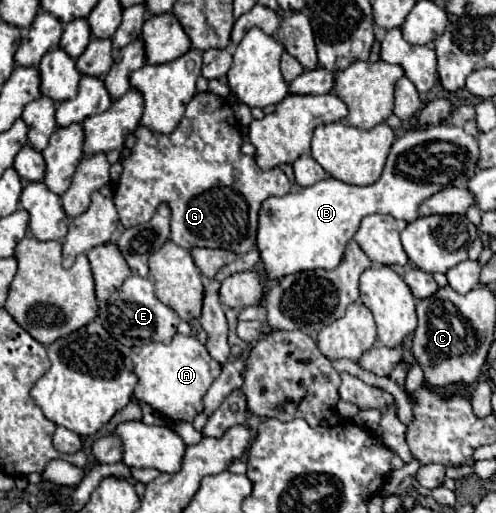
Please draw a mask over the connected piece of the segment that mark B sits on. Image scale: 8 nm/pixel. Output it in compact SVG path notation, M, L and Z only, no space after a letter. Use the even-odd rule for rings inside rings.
M446 122L432 124L432 126L416 126L412 130L406 130L400 138L396 138L396 142L390 148L388 162L384 166L384 172L382 172L380 180L370 184L370 186L354 186L354 184L346 184L346 182L336 180L336 178L326 178L326 180L316 182L314 186L290 192L282 198L268 198L262 206L262 212L260 212L260 226L258 226L258 240L256 240L268 276L270 278L282 278L282 276L304 272L304 270L316 270L316 268L332 270L332 268L336 268L342 260L346 244L358 232L364 216L368 216L368 214L390 214L390 216L406 220L406 222L416 220L420 216L420 204L424 200L428 200L428 196L434 196L436 192L440 192L446 186L464 188L468 184L468 180L480 168L478 166L478 154L480 154L480 150L478 150L476 136L466 134L464 128L458 128L458 126L452 126L452 124L446 124ZM440 142L454 144L458 150L456 152L454 150L446 152L444 146L438 146L438 152L432 152L430 148L434 148L434 144L440 144Z

